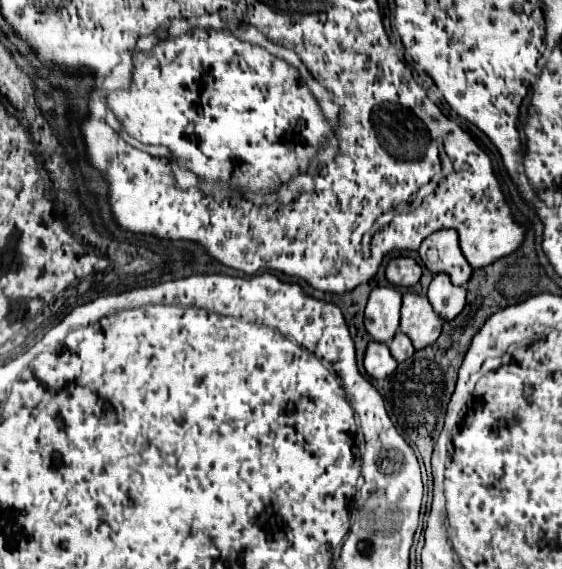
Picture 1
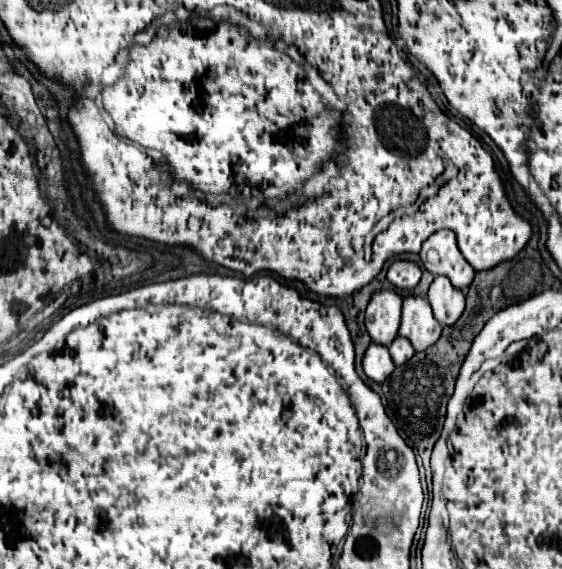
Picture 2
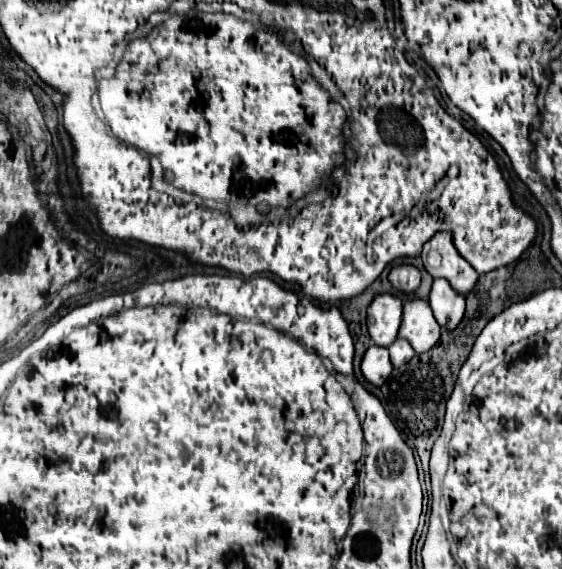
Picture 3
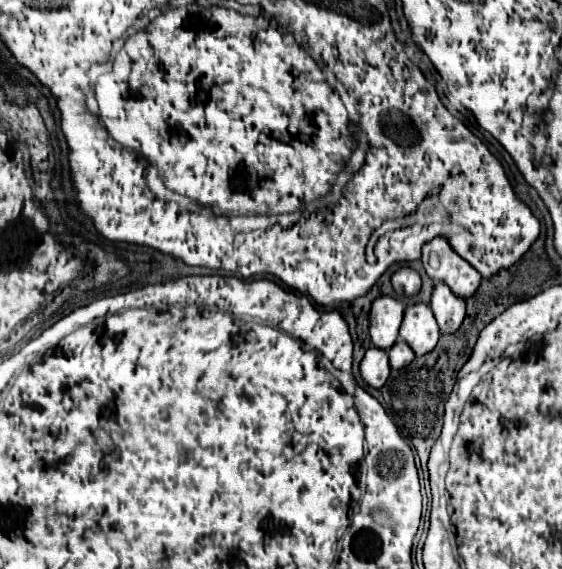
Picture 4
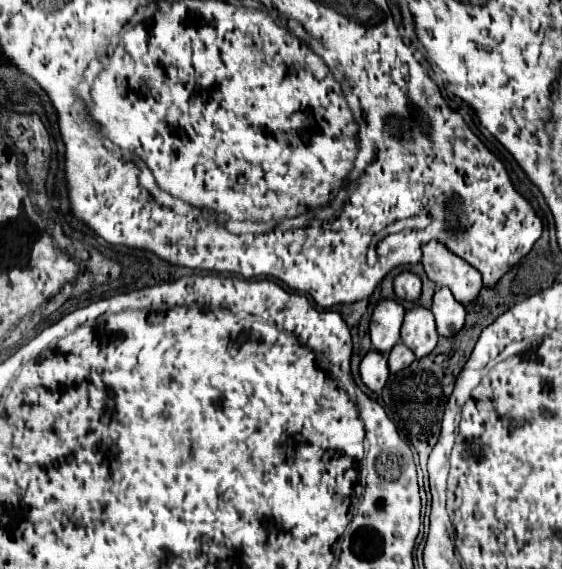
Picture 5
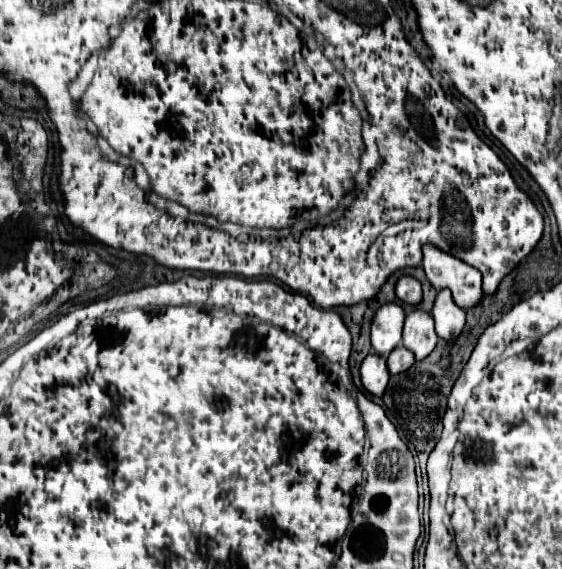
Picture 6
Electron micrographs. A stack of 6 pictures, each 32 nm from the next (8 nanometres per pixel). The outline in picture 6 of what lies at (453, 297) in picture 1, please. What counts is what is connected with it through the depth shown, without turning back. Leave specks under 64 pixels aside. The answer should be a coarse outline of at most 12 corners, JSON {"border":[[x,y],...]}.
{"border":[[440,290],[432,308],[436,334],[444,340],[460,336],[466,312],[448,290]]}

